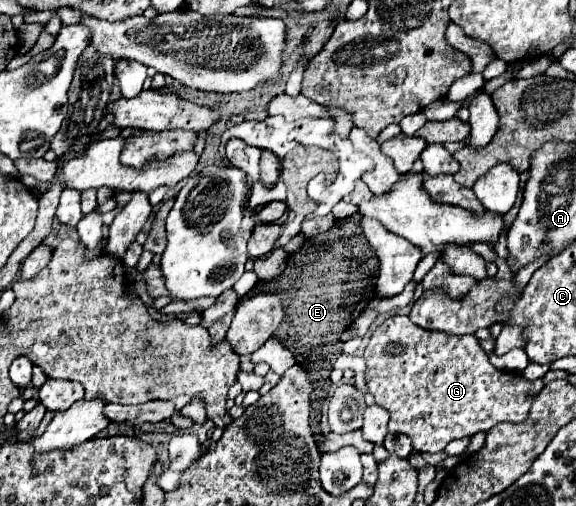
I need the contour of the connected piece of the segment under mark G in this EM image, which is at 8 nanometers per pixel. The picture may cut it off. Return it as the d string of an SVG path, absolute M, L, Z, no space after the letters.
M395 315L383 321L369 339L363 353L367 361L365 381L375 397L375 403L391 413L389 431L405 433L413 441L413 449L419 453L443 451L449 441L473 437L479 431L489 431L497 423L523 423L529 415L533 399L545 387L543 379L527 381L519 373L499 371L489 363L489 355L479 345L475 335L449 335L439 331L427 331L411 323L405 315Z

